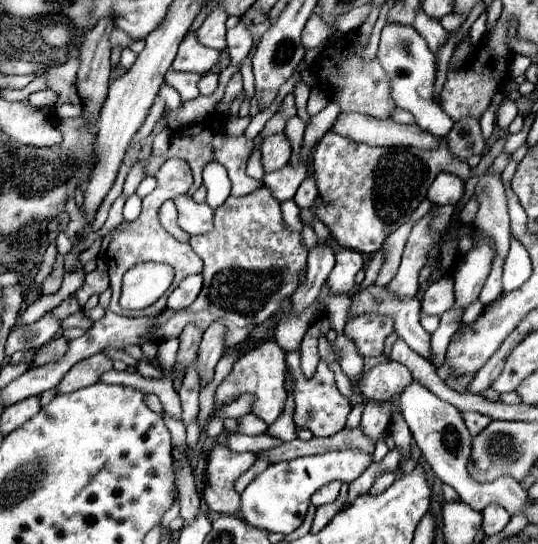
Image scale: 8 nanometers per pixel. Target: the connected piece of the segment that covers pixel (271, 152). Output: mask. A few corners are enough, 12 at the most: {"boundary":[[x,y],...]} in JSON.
{"boundary":[[286,133],[264,139],[266,173],[290,161],[292,145]]}

